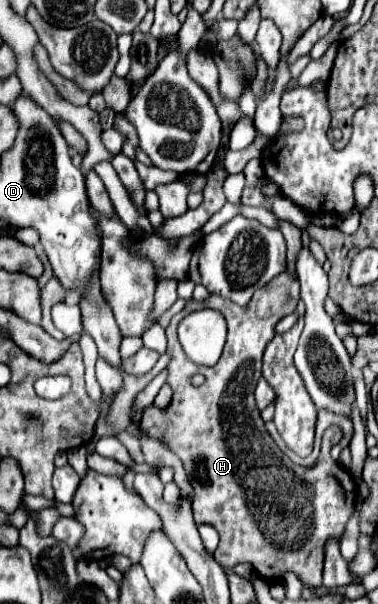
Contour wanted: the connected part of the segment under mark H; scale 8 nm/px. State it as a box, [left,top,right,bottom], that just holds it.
[142,271,356,587]

